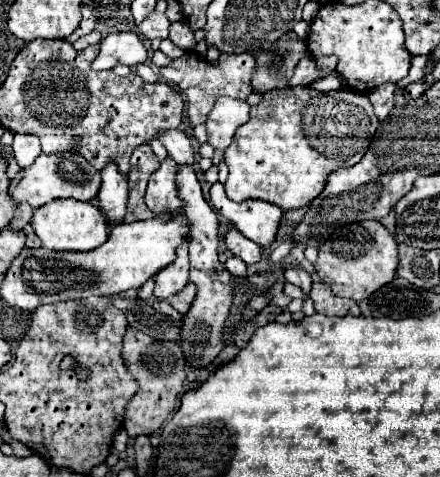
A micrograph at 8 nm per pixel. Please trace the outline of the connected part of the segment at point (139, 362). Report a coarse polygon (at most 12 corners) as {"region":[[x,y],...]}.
{"region":[[127,329],[123,359],[139,383],[123,427],[163,427],[183,389],[179,343]]}

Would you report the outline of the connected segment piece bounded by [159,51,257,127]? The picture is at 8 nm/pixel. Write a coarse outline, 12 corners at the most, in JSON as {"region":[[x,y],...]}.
{"region":[[187,51],[159,69],[187,97],[189,127],[221,95],[245,101],[255,57]]}

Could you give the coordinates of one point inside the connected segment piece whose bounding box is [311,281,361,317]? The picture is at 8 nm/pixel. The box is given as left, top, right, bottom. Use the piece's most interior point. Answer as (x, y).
(325, 302)

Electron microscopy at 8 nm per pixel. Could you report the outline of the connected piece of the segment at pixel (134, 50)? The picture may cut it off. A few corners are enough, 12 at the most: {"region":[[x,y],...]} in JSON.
{"region":[[111,33],[91,63],[93,71],[147,61],[137,33]]}

